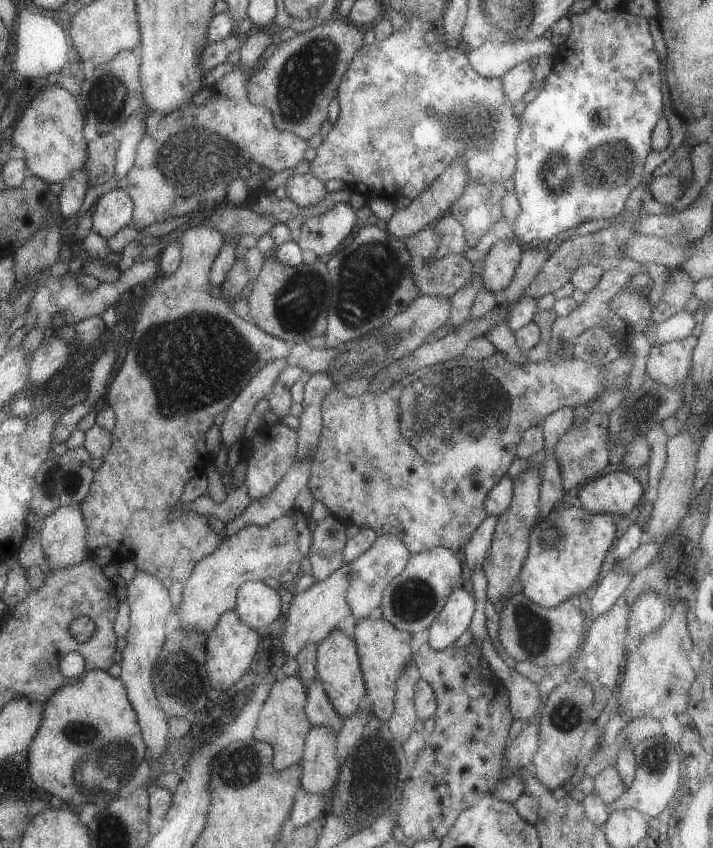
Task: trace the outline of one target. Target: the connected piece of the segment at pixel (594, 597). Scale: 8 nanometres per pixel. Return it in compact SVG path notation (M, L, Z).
M609 570L601 580L597 580L593 590L589 592L591 612L585 616L587 622L597 620L601 614L605 614L625 594L625 588L629 586L631 580L633 580L633 576L617 574L613 570Z

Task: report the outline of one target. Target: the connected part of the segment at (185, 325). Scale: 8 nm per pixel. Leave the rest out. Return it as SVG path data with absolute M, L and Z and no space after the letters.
M203 222L183 230L181 236L175 236L175 240L181 248L181 264L169 278L163 278L151 286L143 306L135 316L131 342L123 362L107 384L107 406L117 418L115 428L111 430L113 444L103 456L103 464L95 470L87 496L79 504L85 518L85 546L91 558L95 558L93 550L107 546L113 550L109 564L117 566L121 562L121 554L131 554L139 572L153 574L153 578L161 582L183 584L189 578L193 566L219 548L221 538L217 538L209 528L209 518L197 512L189 514L179 510L173 512L173 518L167 520L169 506L181 492L179 484L185 484L195 474L201 474L201 466L207 458L205 432L213 424L215 414L229 408L239 390L265 362L277 358L287 360L295 342L285 342L265 334L247 320L241 320L233 314L231 302L225 302L213 292L209 270L227 240L219 230Z

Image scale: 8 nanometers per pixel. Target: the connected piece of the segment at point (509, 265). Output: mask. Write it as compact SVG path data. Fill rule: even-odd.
M497 240L483 258L483 288L499 294L503 292L521 262L521 246L511 240Z

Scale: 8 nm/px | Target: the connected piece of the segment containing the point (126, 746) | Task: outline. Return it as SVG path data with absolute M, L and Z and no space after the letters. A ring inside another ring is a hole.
M105 670L83 672L73 684L67 684L55 690L43 704L43 718L37 734L27 748L27 772L29 780L59 798L61 802L71 804L109 804L117 798L117 792L135 776L137 766L147 758L147 746L141 736L137 714L129 704L125 684L119 678L113 678Z

